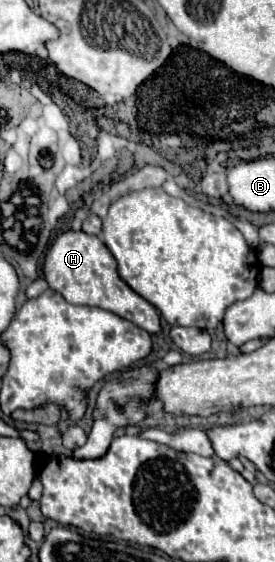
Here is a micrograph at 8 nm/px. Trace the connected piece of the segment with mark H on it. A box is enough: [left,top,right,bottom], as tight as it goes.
[42,229,160,335]

